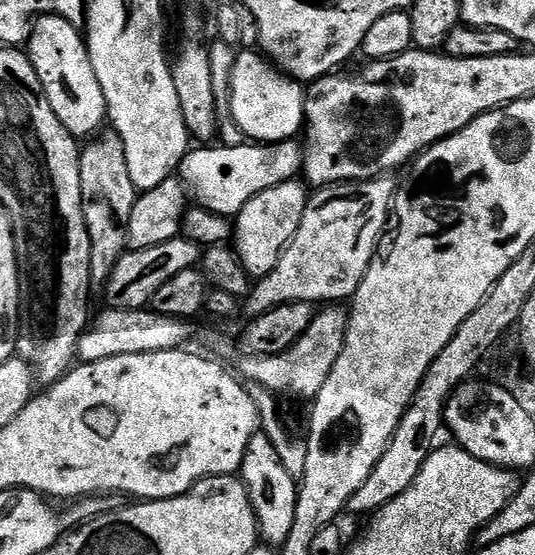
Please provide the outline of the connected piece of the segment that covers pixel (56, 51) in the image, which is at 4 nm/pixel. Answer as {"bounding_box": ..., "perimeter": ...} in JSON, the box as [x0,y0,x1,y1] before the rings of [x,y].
{"bounding_box":[28,16,108,137],"perimeter":[[[58,16],[41,17],[35,23],[34,33],[30,35],[28,55],[44,86],[44,94],[48,94],[48,106],[56,110],[56,118],[60,118],[71,136],[93,137],[97,133],[94,131],[102,123],[107,123],[108,113],[104,90],[100,90],[96,70],[92,70],[92,58],[83,33]]]}

